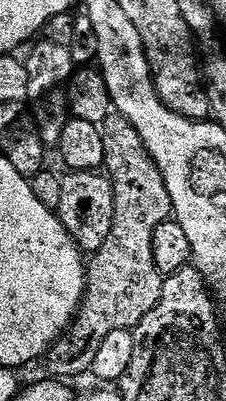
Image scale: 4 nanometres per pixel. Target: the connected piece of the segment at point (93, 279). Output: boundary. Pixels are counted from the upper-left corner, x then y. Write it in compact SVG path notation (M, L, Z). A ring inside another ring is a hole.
M111 115L100 130L103 169L113 184L115 195L113 230L105 246L92 254L87 265L85 298L81 300L73 324L54 345L65 349L65 357L57 357L53 347L47 355L48 370L57 379L69 379L69 369L73 369L73 379L88 374L107 335L124 329L133 331L159 303L161 295L163 275L155 267L153 240L157 228L173 217L171 195L138 132L121 116ZM77 357L81 357L85 365L81 365ZM57 361L61 361L61 365L57 365ZM77 365L81 365L81 369L77 369Z

